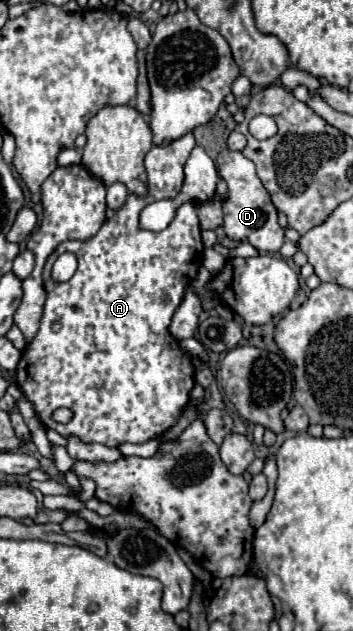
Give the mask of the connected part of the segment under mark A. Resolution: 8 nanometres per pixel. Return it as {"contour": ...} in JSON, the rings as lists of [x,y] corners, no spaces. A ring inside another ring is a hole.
{"contour":[[[185,134],[165,146],[153,146],[145,156],[149,194],[139,198],[135,194],[127,196],[121,210],[109,218],[101,230],[89,240],[69,240],[55,248],[47,258],[43,270],[43,282],[47,290],[45,314],[41,328],[33,342],[23,350],[17,366],[17,384],[23,394],[31,400],[39,420],[57,430],[61,436],[79,436],[85,442],[99,442],[105,446],[119,446],[123,442],[147,442],[161,436],[181,412],[187,408],[191,388],[195,384],[195,368],[191,356],[179,348],[179,342],[169,334],[169,322],[183,300],[185,288],[197,276],[203,262],[203,242],[197,218],[197,206],[193,202],[181,204],[177,208],[175,220],[167,230],[151,232],[139,228],[139,214],[147,204],[163,198],[175,198],[183,186],[183,164],[195,146],[193,134]],[[73,252],[79,260],[77,272],[67,282],[55,282],[51,278],[51,266],[59,254]],[[53,324],[59,324],[59,330]],[[57,408],[69,408],[73,418],[67,424],[57,424],[53,412]]]}

